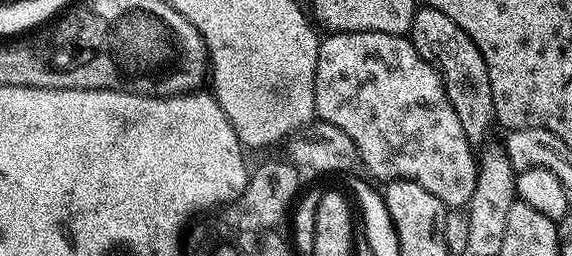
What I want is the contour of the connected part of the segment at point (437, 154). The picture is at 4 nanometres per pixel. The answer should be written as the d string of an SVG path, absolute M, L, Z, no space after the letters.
M339 31L326 34L320 45L315 65L315 115L320 122L335 125L351 137L360 166L365 166L374 180L415 181L427 193L435 193L446 208L461 209L469 204L471 193L475 193L479 159L475 151L473 155L470 132L459 121L436 66L418 55L405 35Z

